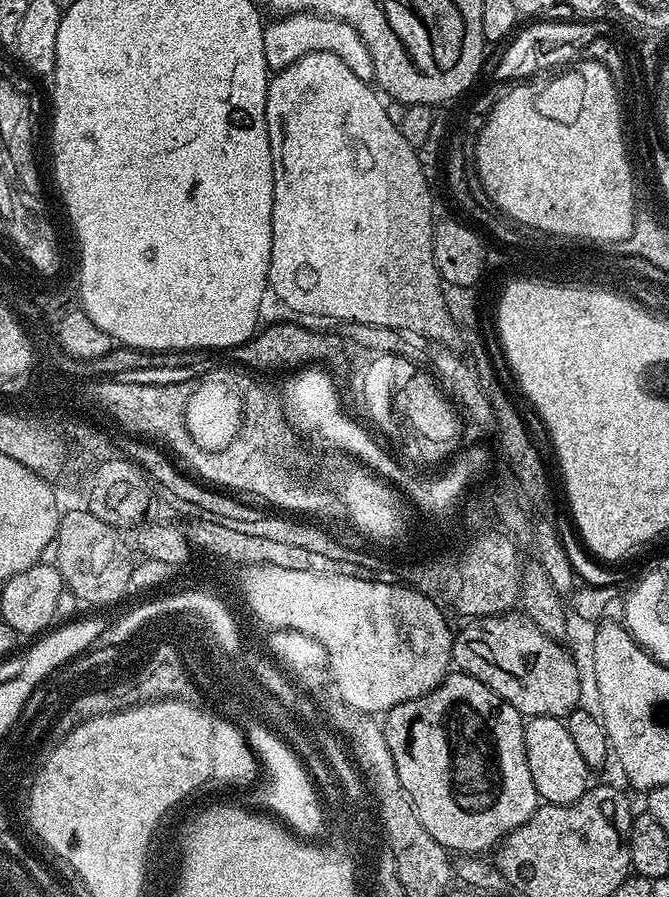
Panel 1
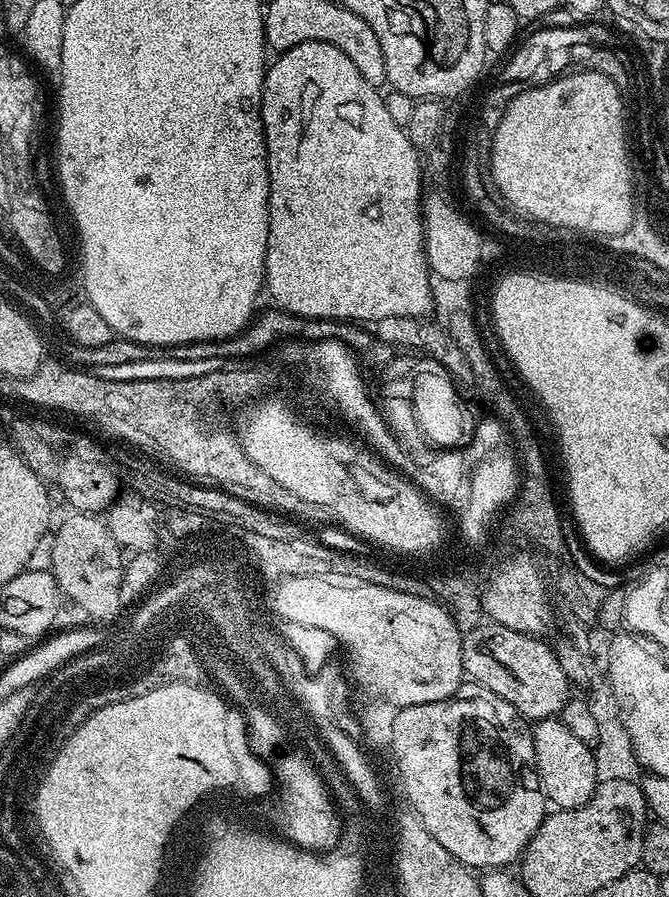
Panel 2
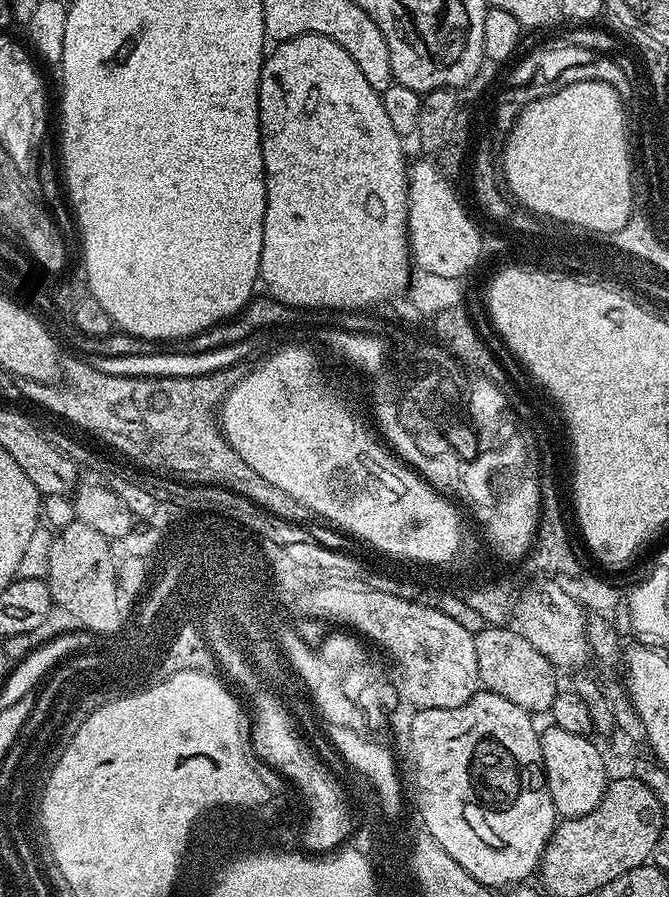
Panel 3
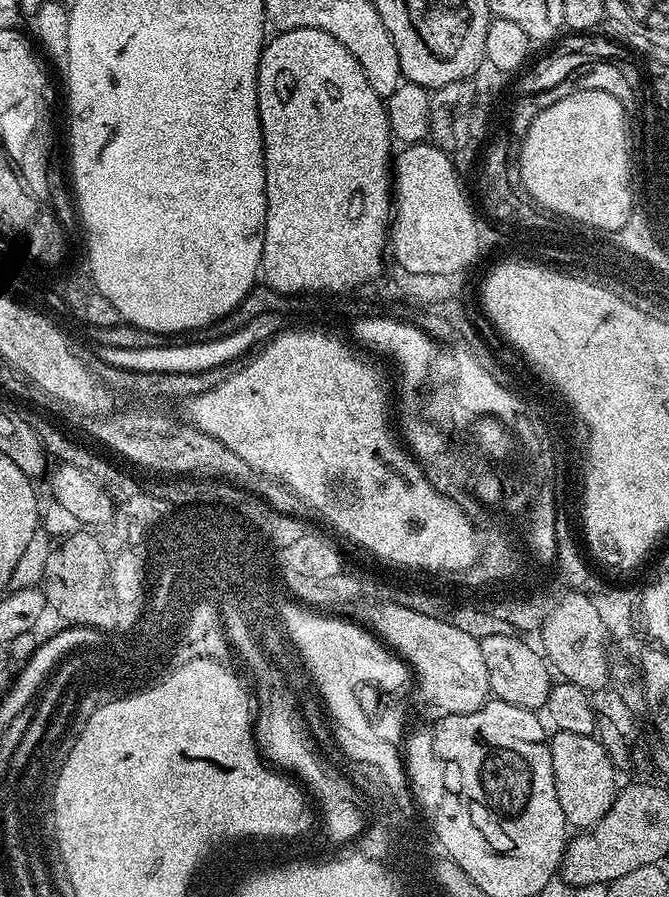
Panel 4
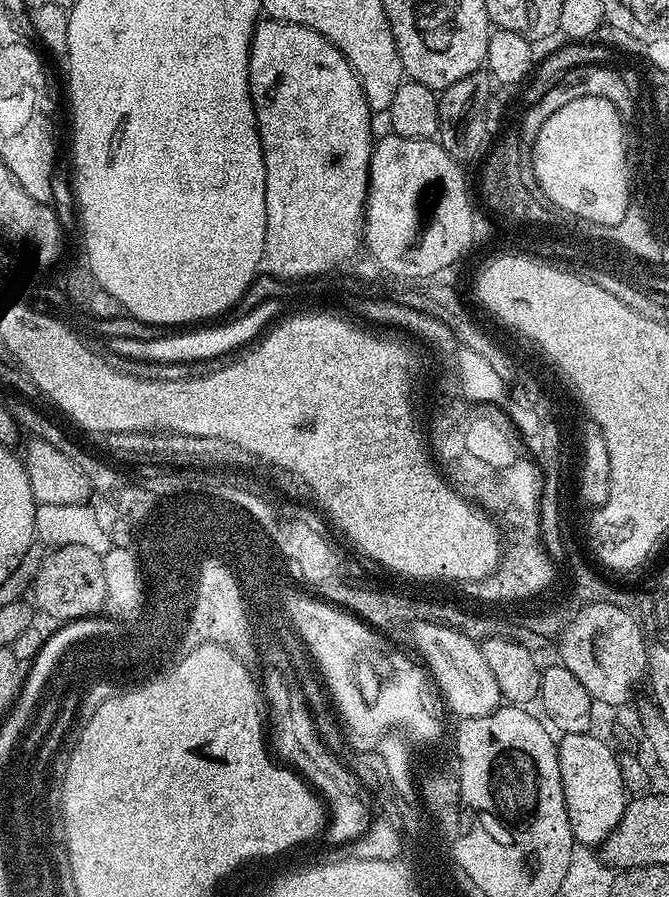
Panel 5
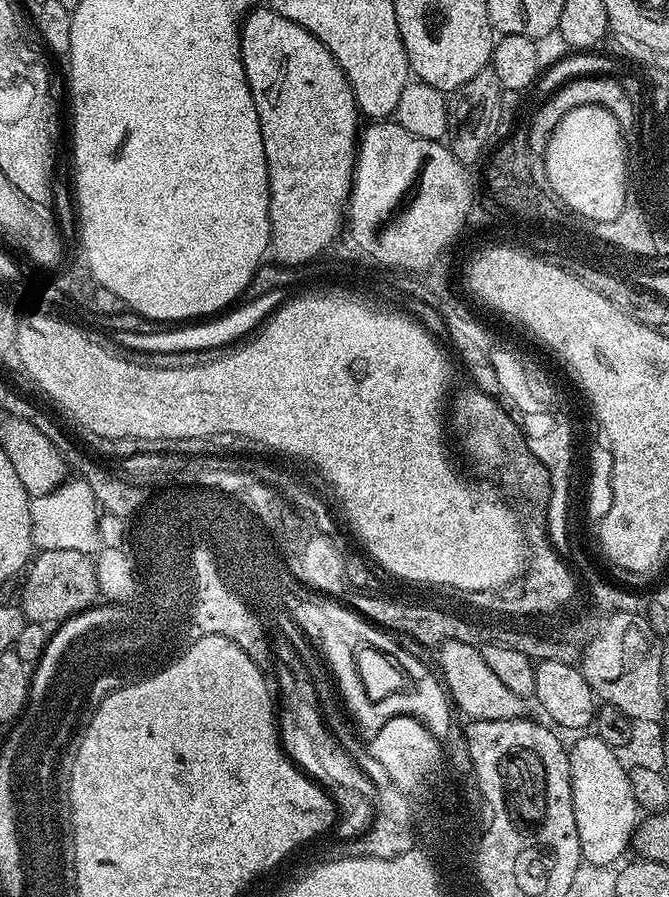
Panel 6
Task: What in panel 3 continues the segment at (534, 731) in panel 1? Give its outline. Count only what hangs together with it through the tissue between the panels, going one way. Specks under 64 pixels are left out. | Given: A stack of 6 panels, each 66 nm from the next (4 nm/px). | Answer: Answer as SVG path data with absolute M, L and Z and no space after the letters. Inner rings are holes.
M548 726L548 729L540 732L544 777L557 817L578 818L582 814L590 814L590 810L602 802L610 777L604 768L602 751L599 747L596 748L592 740L596 741L588 736L570 734L570 730L555 726Z

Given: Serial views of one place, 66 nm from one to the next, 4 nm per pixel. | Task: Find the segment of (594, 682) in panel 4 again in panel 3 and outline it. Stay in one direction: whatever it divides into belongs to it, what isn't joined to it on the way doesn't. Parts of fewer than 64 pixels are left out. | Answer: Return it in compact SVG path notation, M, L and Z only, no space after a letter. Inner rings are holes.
M550 580L542 583L542 588L536 588L528 596L524 596L520 604L520 622L516 624L516 628L518 635L526 638L558 670L572 672L585 667L589 661L589 646L584 643L584 638L580 638L582 636L580 612L574 606L574 602Z

